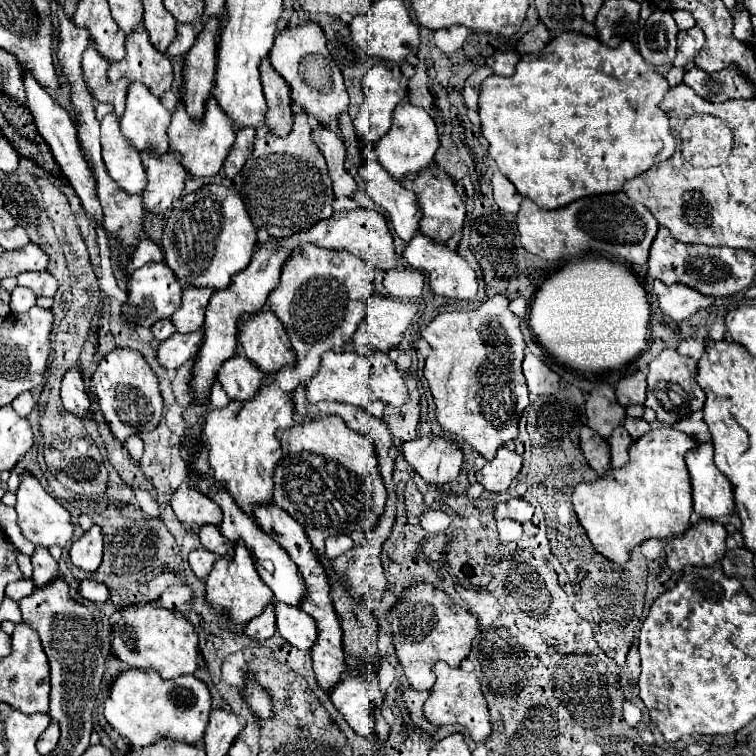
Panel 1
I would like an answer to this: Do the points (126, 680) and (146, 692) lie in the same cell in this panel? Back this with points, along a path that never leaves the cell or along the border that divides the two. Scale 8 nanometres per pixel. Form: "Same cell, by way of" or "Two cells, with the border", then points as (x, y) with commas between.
Same cell, by way of (136, 682)

